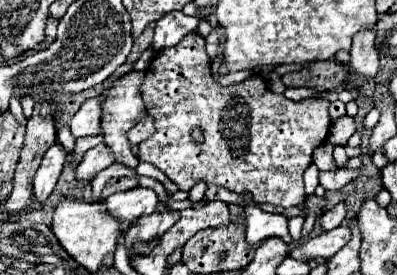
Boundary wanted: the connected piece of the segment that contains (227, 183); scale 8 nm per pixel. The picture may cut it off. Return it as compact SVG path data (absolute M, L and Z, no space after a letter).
M196 32L184 36L184 40L180 40L176 46L172 48L164 48L164 50L158 50L158 54L154 56L152 64L148 66L146 70L146 78L144 78L144 84L140 86L140 92L142 92L142 98L144 98L144 104L146 104L146 112L156 120L156 132L144 140L140 146L138 146L138 160L140 162L150 162L154 164L156 168L160 168L172 182L178 184L180 190L188 192L196 182L206 182L206 184L216 184L216 186L222 186L230 192L236 192L236 194L242 194L242 192L250 192L254 202L260 202L260 204L272 204L272 206L282 206L282 208L292 208L292 206L298 206L302 204L302 200L306 198L306 192L304 192L304 182L302 182L302 172L312 164L312 150L320 144L326 142L328 138L328 132L330 132L330 124L332 124L332 118L330 118L330 100L326 98L306 98L306 100L300 100L300 102L292 102L288 98L284 98L282 94L274 94L270 92L270 88L266 86L264 78L254 74L250 78L246 78L244 82L240 84L230 84L230 86L222 86L218 84L212 74L210 74L210 58L206 54L206 48L204 48L204 38Z

